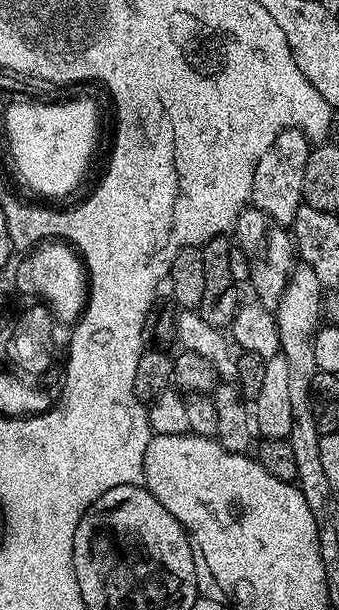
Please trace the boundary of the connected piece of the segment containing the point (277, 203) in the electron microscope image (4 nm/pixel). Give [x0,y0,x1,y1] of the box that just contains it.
[250,127,312,227]

